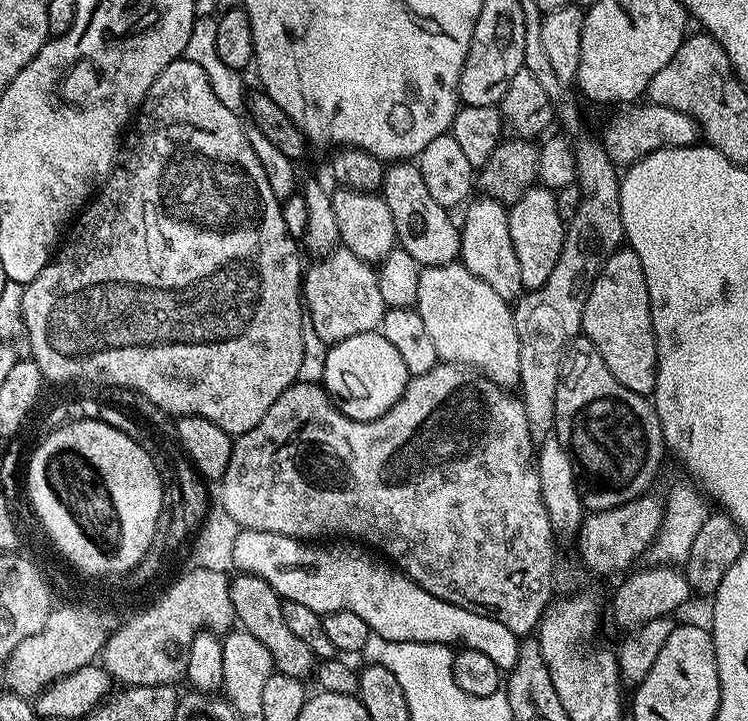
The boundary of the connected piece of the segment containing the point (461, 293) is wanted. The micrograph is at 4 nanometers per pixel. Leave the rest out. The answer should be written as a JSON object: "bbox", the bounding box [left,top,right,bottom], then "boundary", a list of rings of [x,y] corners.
{"bbox":[416,263,519,386],"boundary":[[[463,263],[425,267],[420,273],[416,303],[422,322],[426,322],[426,331],[434,342],[436,355],[443,363],[475,370],[501,386],[519,385],[518,330],[512,317],[513,309],[509,301],[498,298],[490,286],[480,278],[474,278]]]}

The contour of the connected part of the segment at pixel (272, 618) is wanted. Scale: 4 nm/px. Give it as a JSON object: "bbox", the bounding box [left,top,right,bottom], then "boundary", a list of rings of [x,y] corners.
{"bbox":[234,574,318,678],"boundary":[[[240,574],[237,580],[235,577],[234,603],[236,616],[239,623],[240,620],[242,622],[243,631],[254,634],[254,638],[258,638],[258,642],[262,642],[262,646],[266,646],[266,650],[270,650],[272,667],[275,671],[297,678],[313,675],[318,664],[318,657],[312,653],[310,646],[306,646],[306,642],[302,642],[302,638],[296,637],[288,629],[282,618],[282,597],[261,576]]]}

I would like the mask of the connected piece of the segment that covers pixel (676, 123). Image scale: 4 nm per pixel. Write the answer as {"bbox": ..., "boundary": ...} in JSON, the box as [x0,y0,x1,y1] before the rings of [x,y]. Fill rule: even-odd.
{"bbox":[602,102,698,166],"boundary":[[[644,102],[639,106],[628,106],[617,112],[620,113],[605,126],[602,137],[606,154],[617,166],[631,166],[659,148],[687,148],[697,143],[698,132],[693,121],[676,108]],[[640,106],[641,108],[636,108]]]}

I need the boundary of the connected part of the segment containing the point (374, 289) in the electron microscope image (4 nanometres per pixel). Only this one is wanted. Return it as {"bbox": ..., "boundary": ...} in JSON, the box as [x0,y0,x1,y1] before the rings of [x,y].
{"bbox":[302,246,386,346],"boundary":[[[340,246],[323,262],[302,276],[302,298],[306,303],[306,320],[310,332],[331,346],[354,334],[366,334],[379,329],[386,311],[382,290],[376,281],[377,273],[371,265],[358,259],[349,248]]]}

